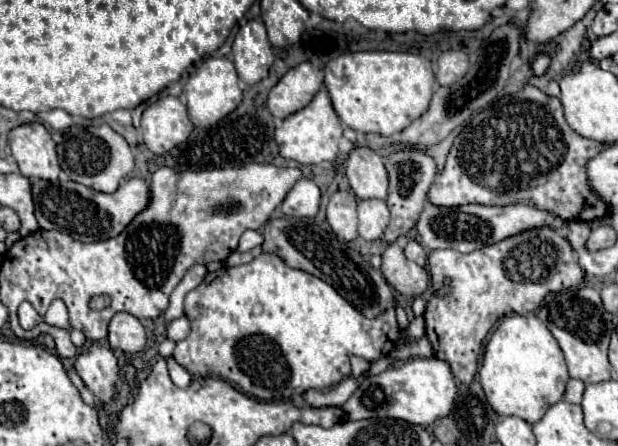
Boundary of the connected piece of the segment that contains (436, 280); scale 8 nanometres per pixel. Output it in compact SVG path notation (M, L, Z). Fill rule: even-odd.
M550 225L522 231L468 255L454 249L432 251L428 263L432 289L440 289L444 279L450 281L452 289L448 295L432 295L428 301L424 311L426 335L432 343L434 357L446 361L460 383L472 383L478 371L482 341L498 317L536 311L548 293L580 285L584 279L570 241Z

